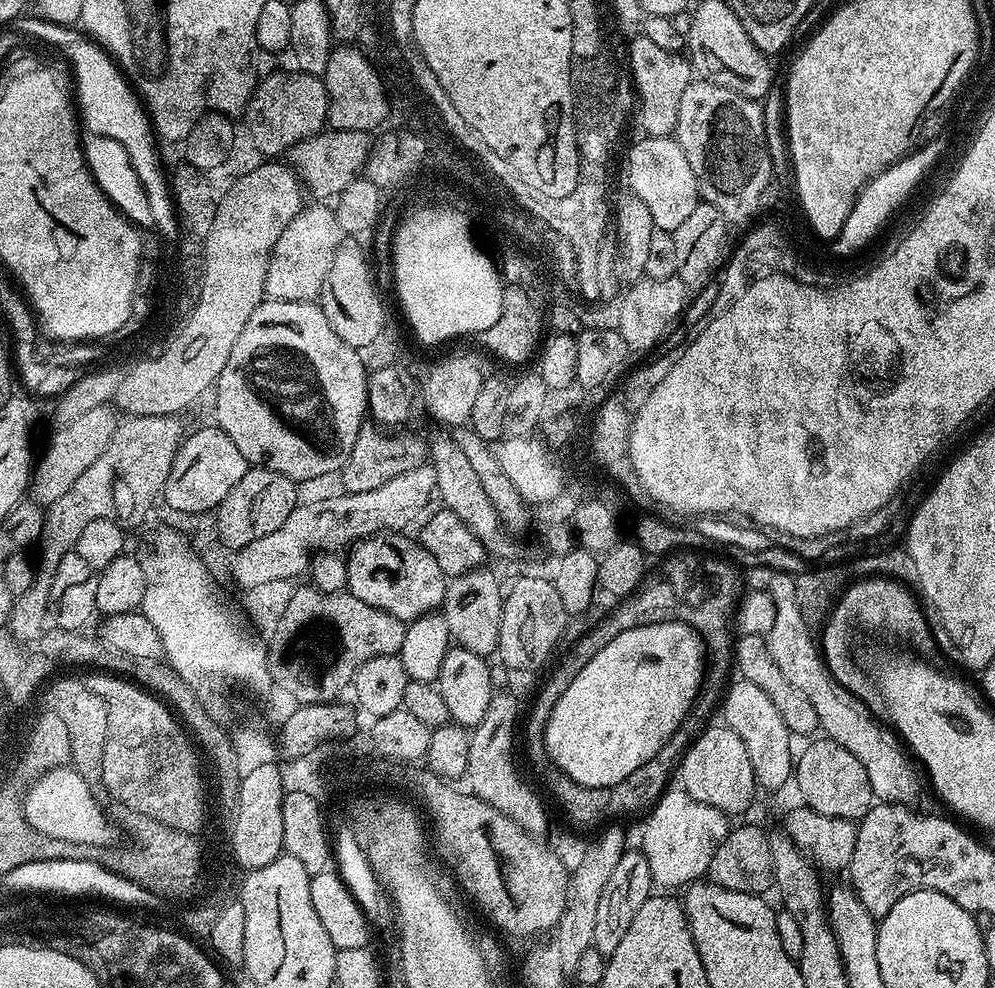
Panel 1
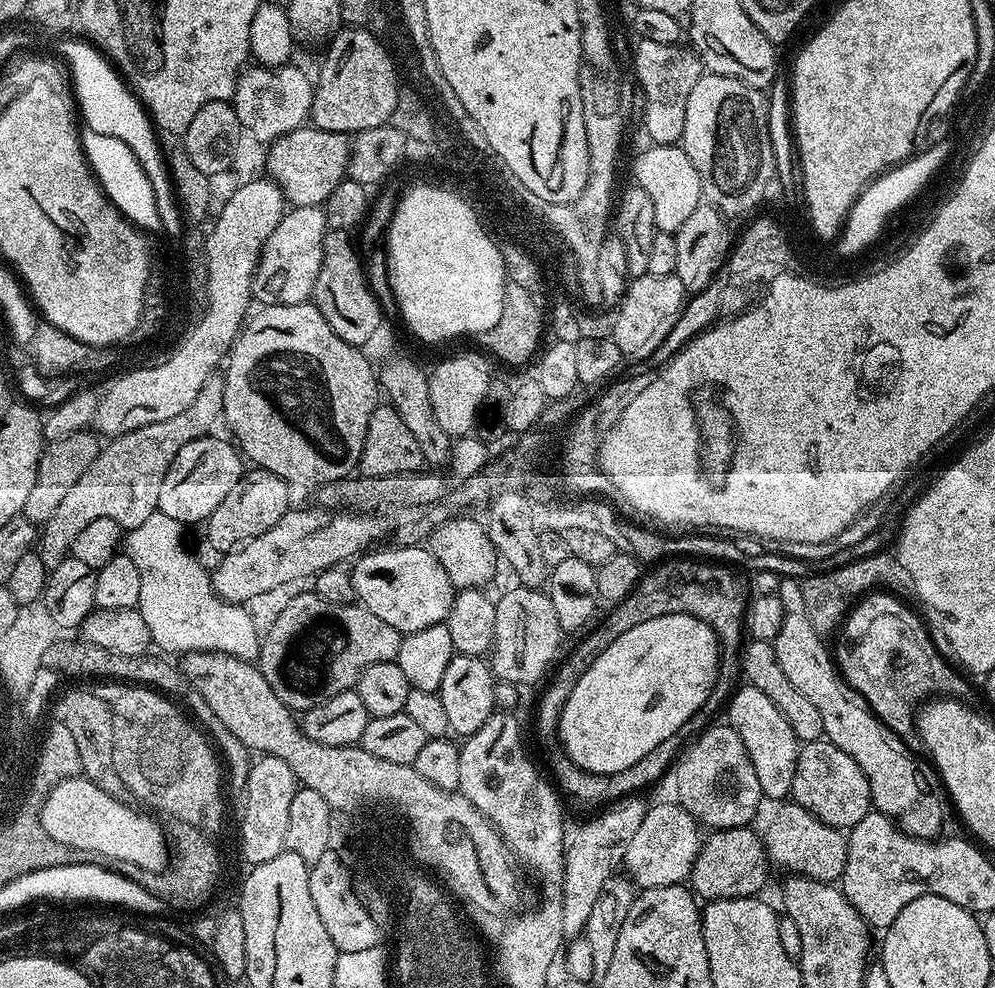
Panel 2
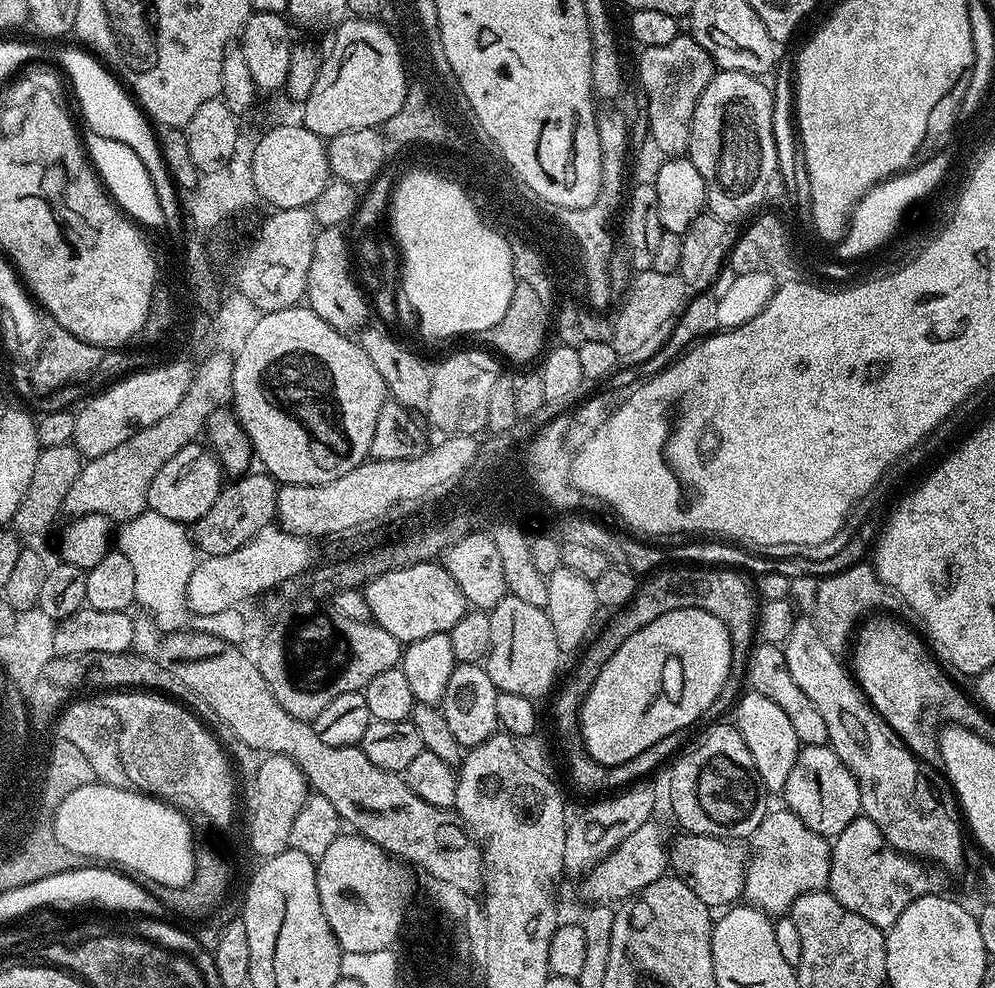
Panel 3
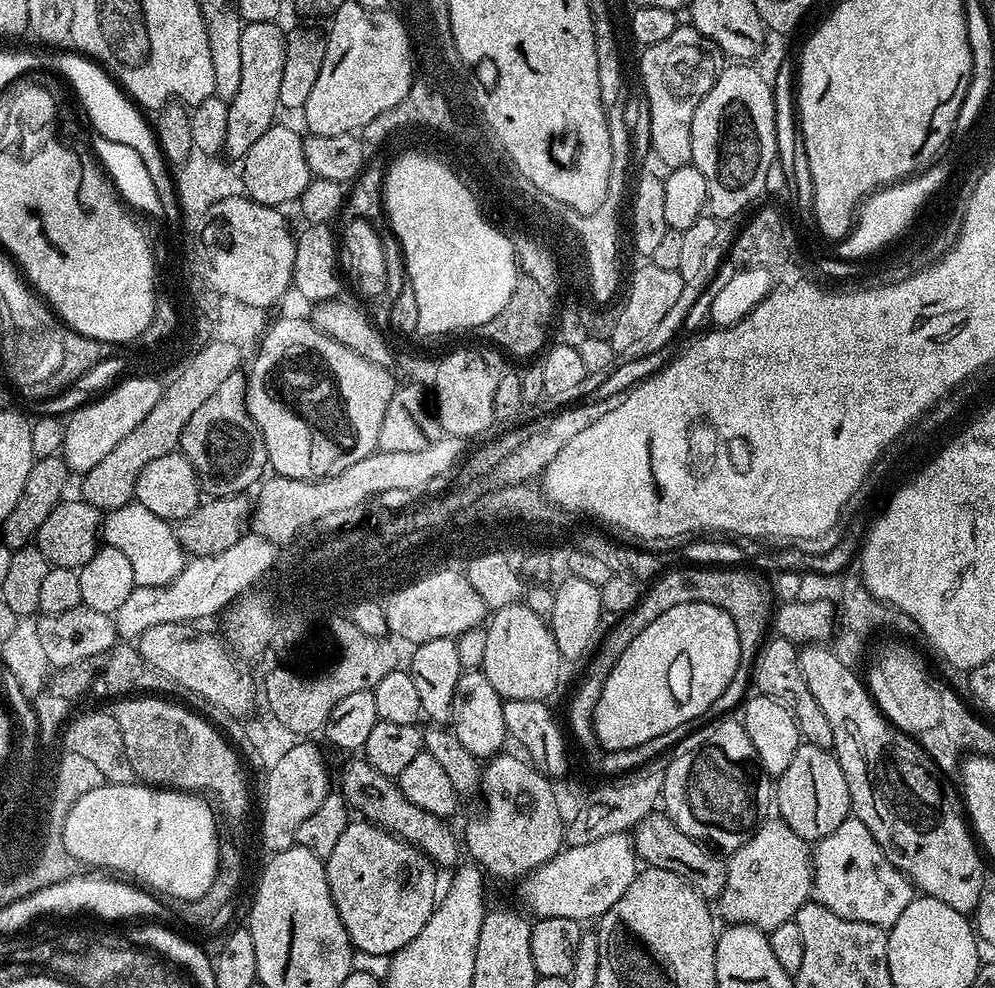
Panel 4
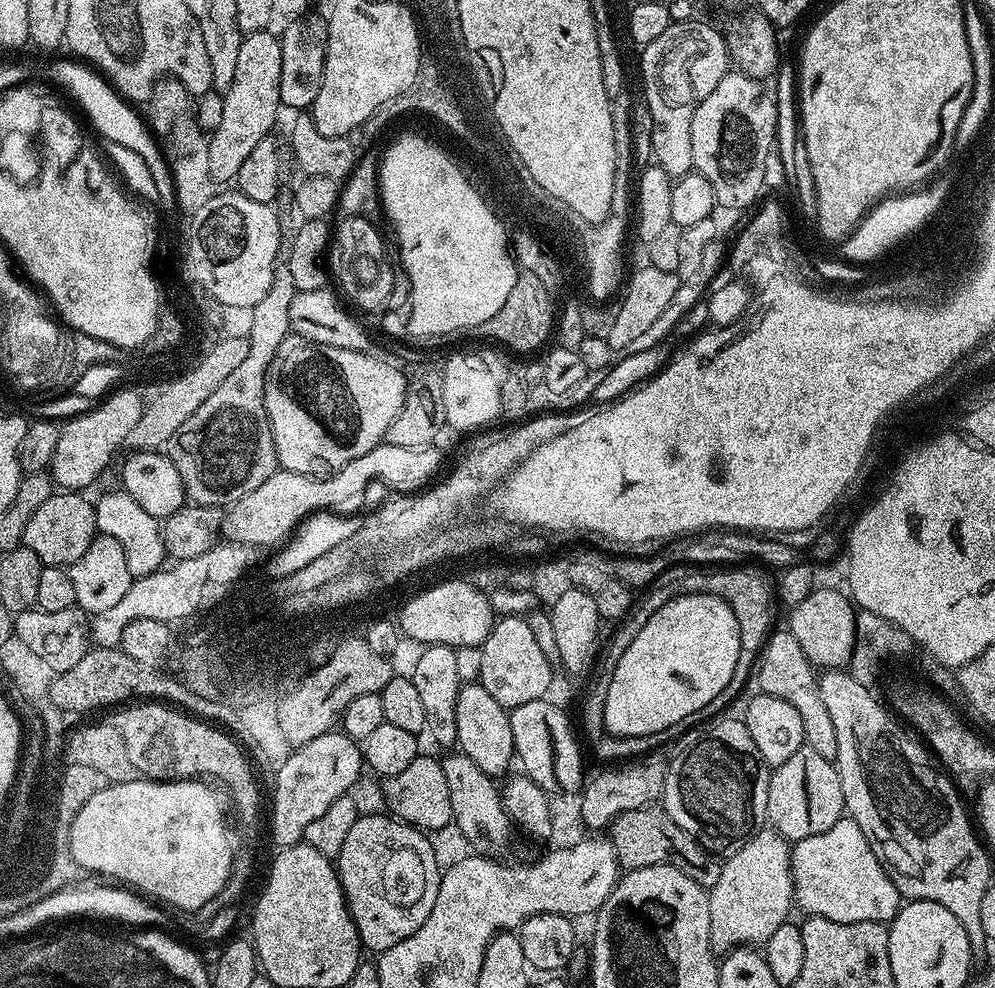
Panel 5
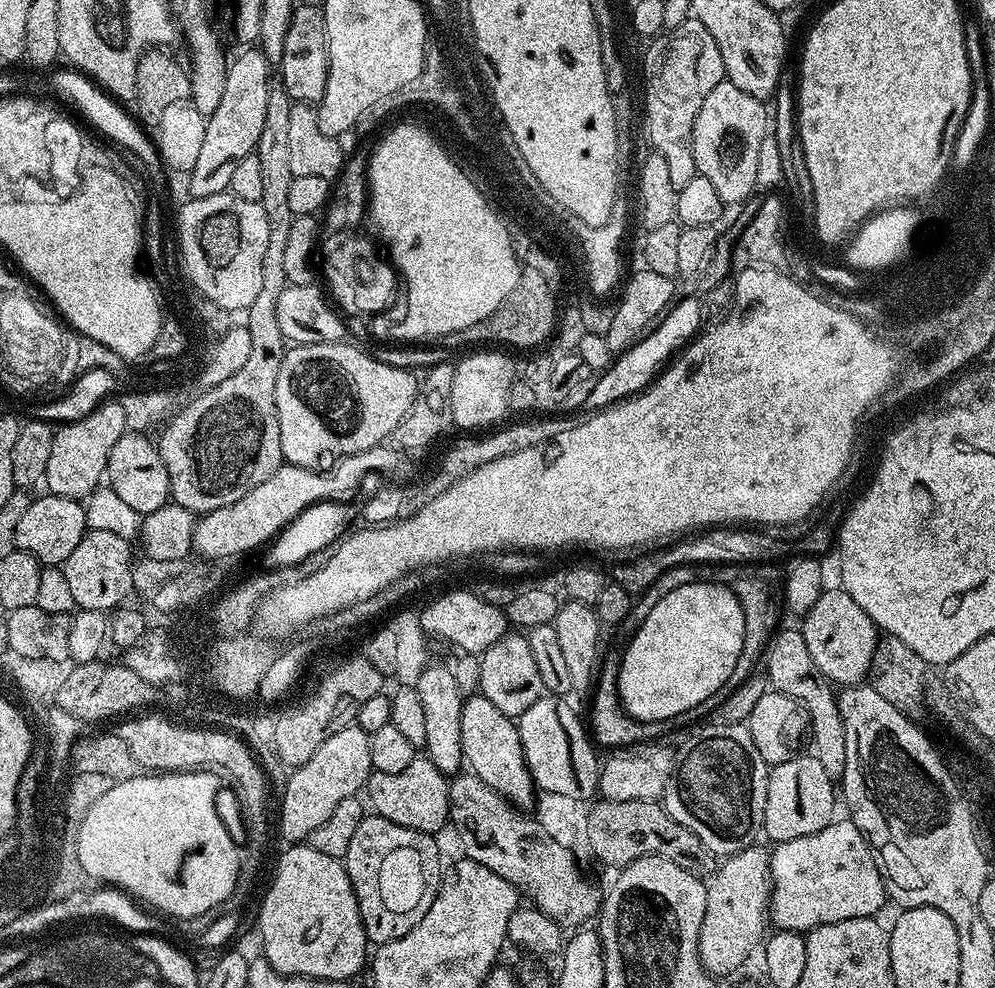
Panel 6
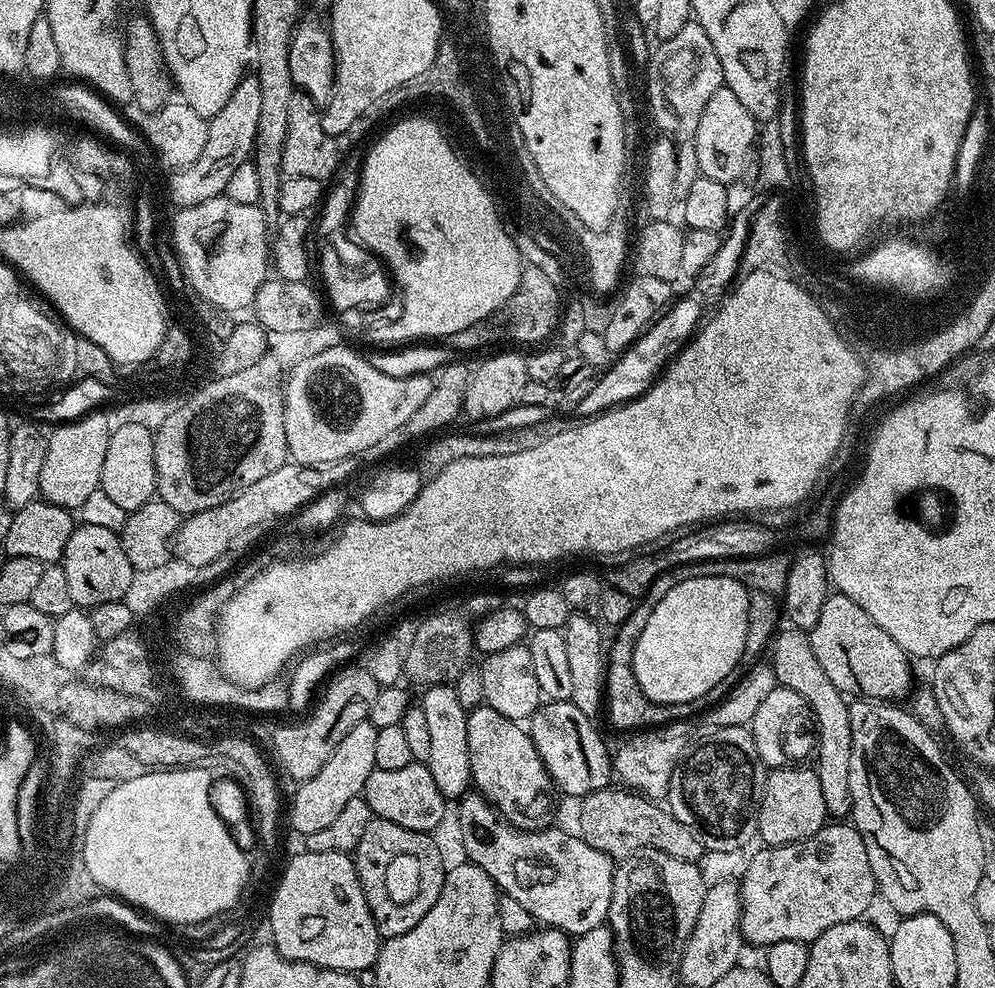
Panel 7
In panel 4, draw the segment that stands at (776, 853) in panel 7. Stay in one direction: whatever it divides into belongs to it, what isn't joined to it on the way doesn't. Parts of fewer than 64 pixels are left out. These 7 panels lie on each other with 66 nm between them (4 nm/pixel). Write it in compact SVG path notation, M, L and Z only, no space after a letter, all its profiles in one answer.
M851 814L838 830L834 830L834 834L826 834L826 838L815 841L812 866L815 903L854 922L866 922L890 930L914 898L912 881L888 861L888 855L880 849L878 842L874 842L874 834L866 830L866 822Z

